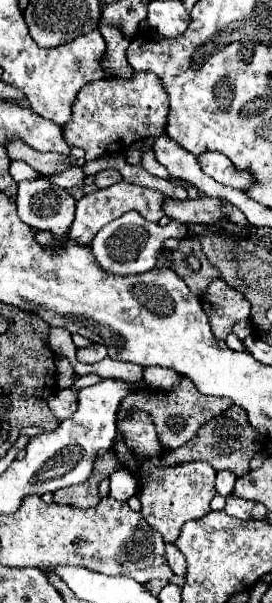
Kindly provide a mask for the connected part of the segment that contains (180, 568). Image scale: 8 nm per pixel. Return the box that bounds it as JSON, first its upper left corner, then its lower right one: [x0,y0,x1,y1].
[164,543,186,577]

